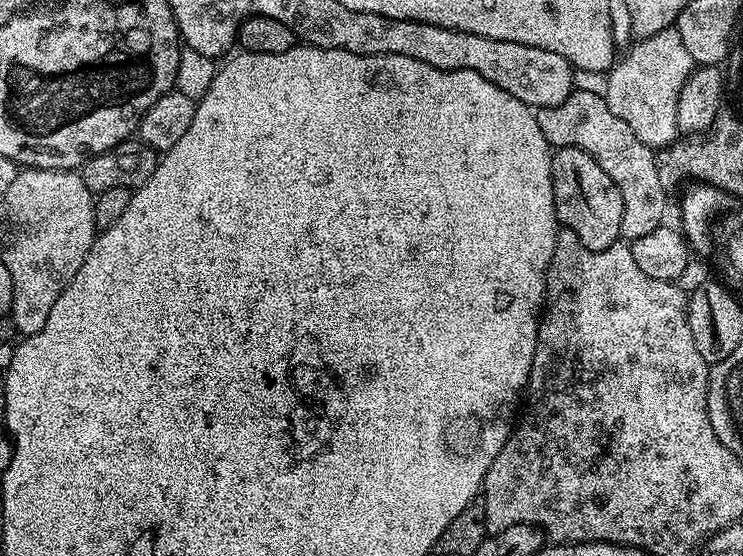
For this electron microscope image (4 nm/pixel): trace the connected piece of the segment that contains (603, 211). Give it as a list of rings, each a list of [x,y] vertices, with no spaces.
[[[557,148],[552,154],[552,185],[557,221],[578,234],[578,242],[595,252],[601,252],[621,239],[622,194],[618,186],[581,148]]]

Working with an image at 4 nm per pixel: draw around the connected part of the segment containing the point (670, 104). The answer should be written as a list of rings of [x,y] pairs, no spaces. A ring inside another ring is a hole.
[[[663,28],[658,34],[635,41],[636,45],[613,63],[608,75],[604,99],[610,110],[646,142],[653,150],[665,148],[677,139],[678,94],[694,67],[678,30]],[[621,59],[621,60],[620,60]]]

